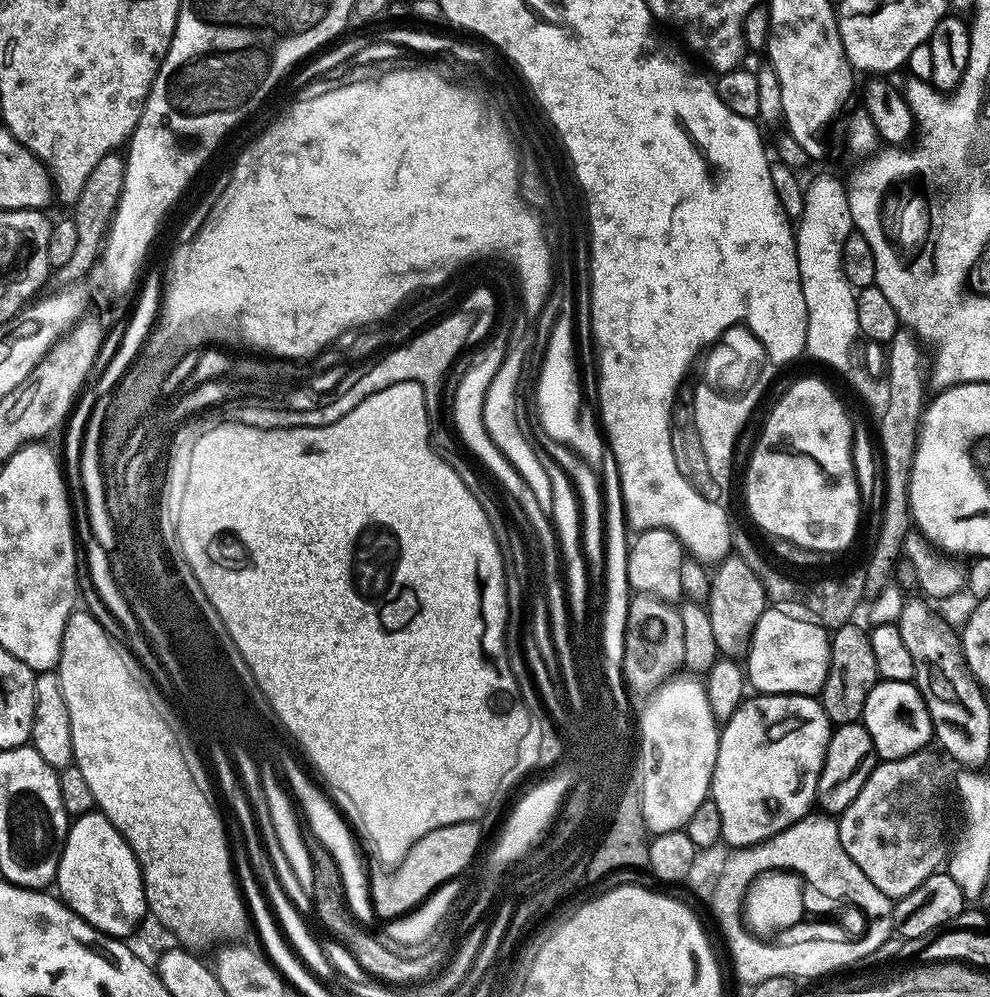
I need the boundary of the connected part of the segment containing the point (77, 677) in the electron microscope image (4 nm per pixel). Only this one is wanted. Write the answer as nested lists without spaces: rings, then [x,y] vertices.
[[[74,610],[66,622],[66,630],[62,634],[62,650],[60,651],[60,662],[58,665],[58,675],[62,686],[62,698],[66,700],[66,710],[70,714],[70,738],[72,739],[72,758],[74,767],[82,770],[82,775],[86,777],[86,782],[90,785],[90,791],[96,799],[96,808],[103,812],[109,822],[124,836],[124,840],[130,846],[130,850],[136,855],[136,860],[140,863],[140,873],[144,883],[144,893],[148,903],[149,913],[164,928],[169,928],[172,932],[184,936],[187,932],[196,932],[201,928],[204,932],[224,932],[227,928],[249,927],[250,913],[244,903],[244,898],[240,890],[240,885],[236,879],[234,865],[232,862],[232,849],[230,839],[224,833],[224,824],[220,821],[220,816],[216,804],[204,804],[204,796],[196,792],[196,784],[188,780],[188,768],[184,768],[184,760],[180,760],[180,752],[176,752],[176,743],[172,741],[172,736],[168,736],[165,724],[160,724],[160,719],[152,716],[150,702],[144,700],[142,686],[136,685],[132,672],[128,664],[124,661],[125,653],[116,649],[116,644],[109,633],[102,630],[102,626],[87,610]]]

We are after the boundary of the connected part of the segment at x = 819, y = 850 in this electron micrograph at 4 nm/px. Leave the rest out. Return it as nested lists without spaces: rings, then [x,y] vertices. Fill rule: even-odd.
[[[809,814],[777,836],[750,848],[730,848],[721,842],[697,851],[690,865],[687,887],[692,887],[693,894],[708,907],[707,911],[716,919],[718,926],[722,926],[722,934],[726,934],[728,944],[734,944],[730,948],[736,948],[736,940],[750,940],[742,936],[738,924],[742,890],[754,872],[770,866],[798,868],[798,876],[822,894],[820,898],[814,898],[814,930],[810,930],[806,946],[806,966],[810,964],[810,978],[827,977],[824,968],[830,968],[836,974],[851,964],[863,962],[870,950],[878,950],[882,942],[894,935],[893,897],[882,894],[882,890],[878,890],[878,886],[874,886],[874,882],[858,870],[858,862],[854,862],[854,858],[846,854],[846,846],[842,846],[839,823],[831,815]],[[856,919],[868,921],[853,940],[844,936],[832,938],[839,934],[840,928],[844,932],[850,931],[852,920]]]

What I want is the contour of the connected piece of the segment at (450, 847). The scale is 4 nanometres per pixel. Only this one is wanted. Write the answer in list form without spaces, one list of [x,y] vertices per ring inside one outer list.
[[[467,820],[430,830],[430,834],[418,838],[418,842],[410,846],[403,863],[397,865],[393,875],[371,877],[373,913],[377,917],[384,916],[383,918],[404,917],[408,912],[420,907],[437,888],[461,875],[467,869],[464,867],[468,863],[471,865],[481,851],[480,826],[475,820]]]

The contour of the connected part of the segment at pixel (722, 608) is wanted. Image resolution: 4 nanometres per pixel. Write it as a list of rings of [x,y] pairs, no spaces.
[[[729,554],[719,561],[711,569],[710,577],[706,607],[718,653],[726,658],[747,657],[748,648],[752,645],[754,626],[758,618],[762,618],[766,607],[762,582],[754,574],[754,570],[750,570],[750,566],[746,566],[746,562],[742,562],[742,558],[735,554]]]

